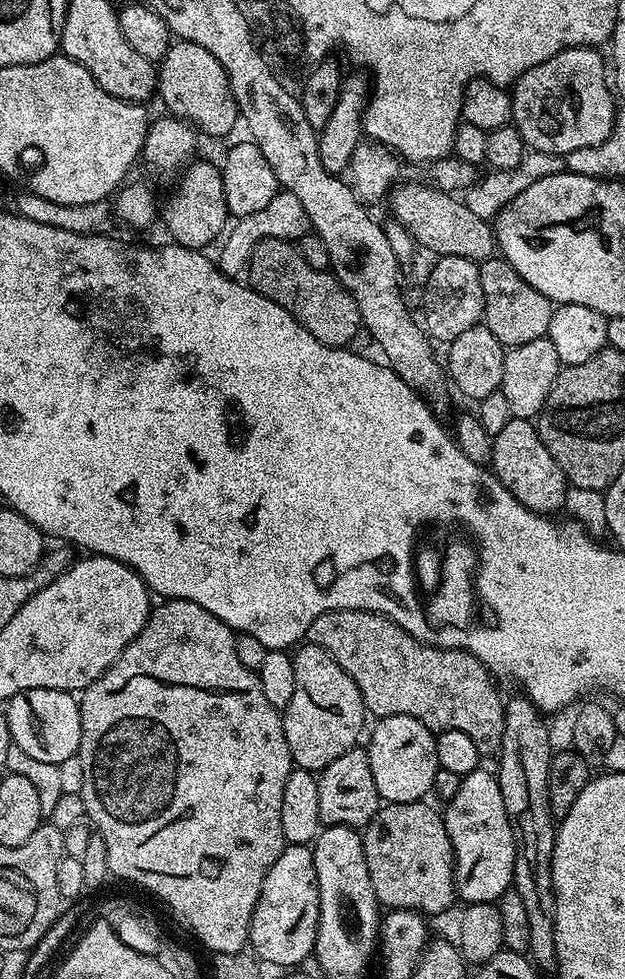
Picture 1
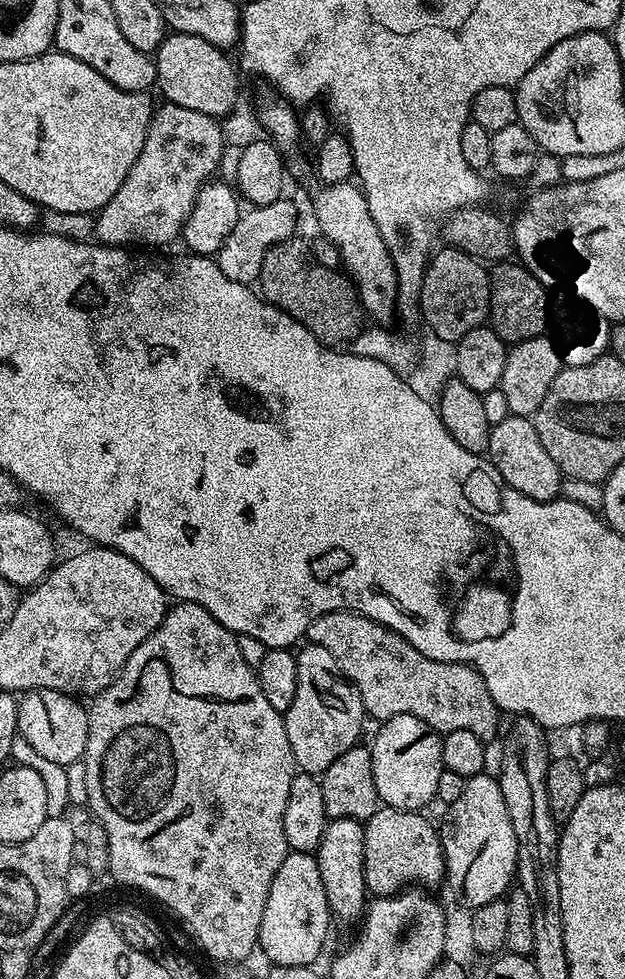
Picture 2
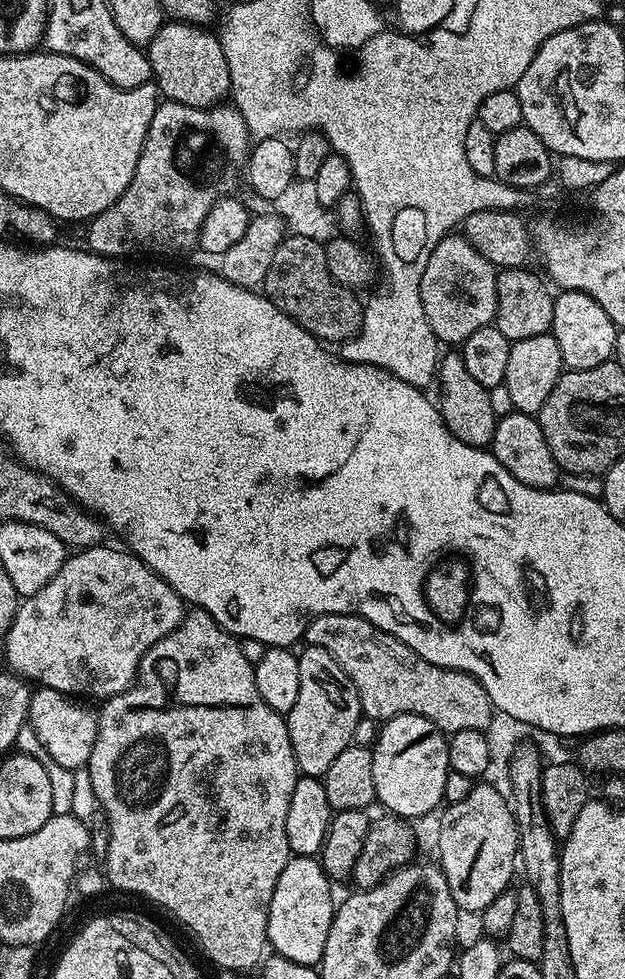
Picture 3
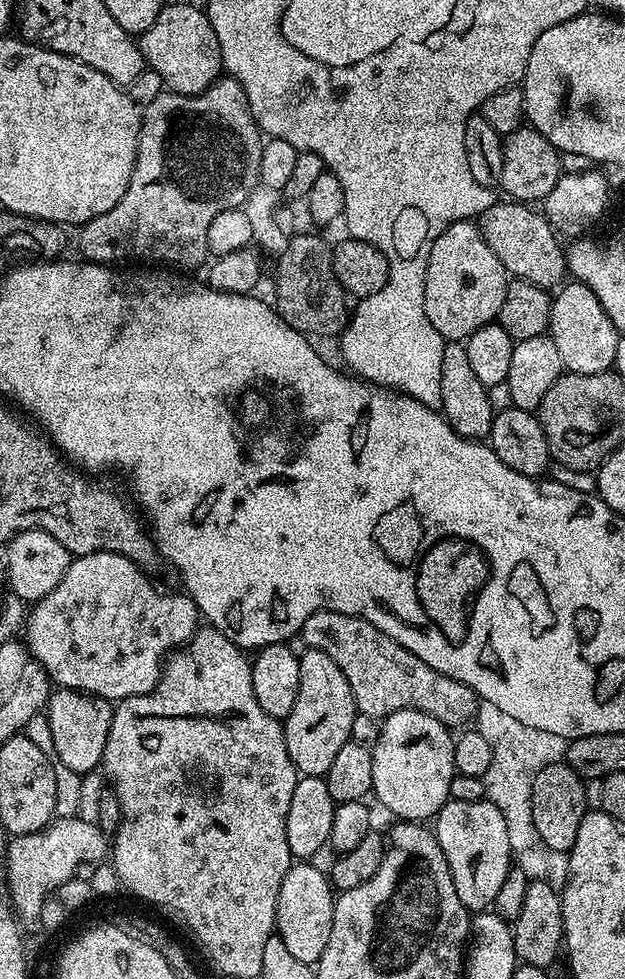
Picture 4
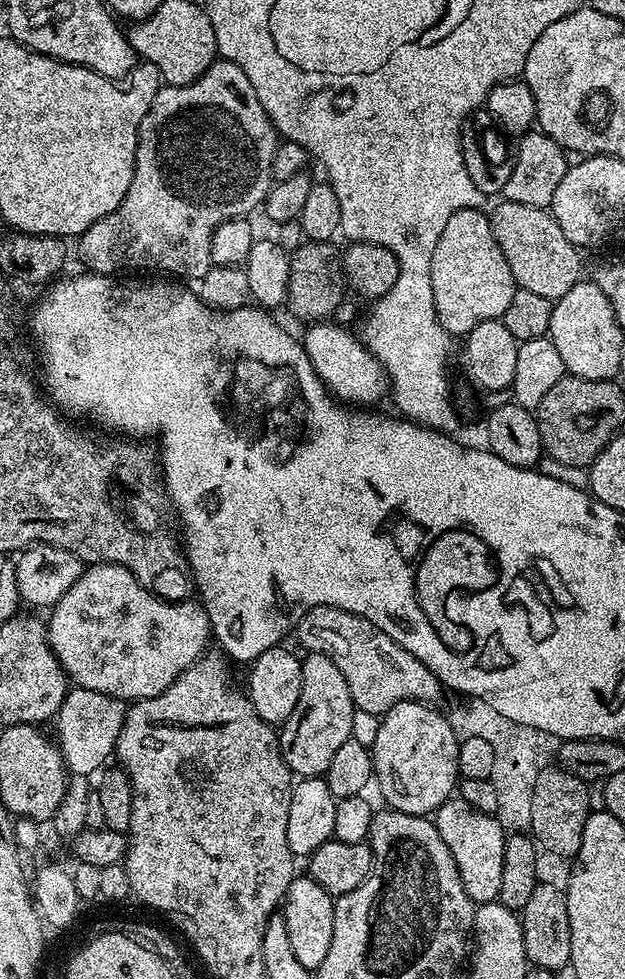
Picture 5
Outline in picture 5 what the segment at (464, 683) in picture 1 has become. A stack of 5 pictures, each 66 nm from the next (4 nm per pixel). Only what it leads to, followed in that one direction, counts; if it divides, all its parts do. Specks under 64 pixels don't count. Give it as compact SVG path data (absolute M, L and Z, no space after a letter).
M318 606L312 608L302 617L300 623L294 629L294 636L300 639L300 644L308 652L321 652L342 670L342 678L346 678L346 686L350 686L350 698L356 704L357 709L365 711L366 714L372 714L381 717L389 712L394 706L398 706L407 700L417 700L420 704L439 705L440 695L446 692L440 679L430 671L410 650L398 646L378 626L374 626L366 618L358 614L350 614L346 610L338 610L334 606Z

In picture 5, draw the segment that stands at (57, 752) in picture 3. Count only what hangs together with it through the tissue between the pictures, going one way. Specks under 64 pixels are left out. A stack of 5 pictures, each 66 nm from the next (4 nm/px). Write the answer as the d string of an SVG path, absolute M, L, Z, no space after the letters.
M69 687L62 706L54 714L54 725L56 724L54 740L64 759L65 769L71 775L95 777L109 763L107 760L113 759L118 734L124 725L125 711L126 704L123 700L98 694L98 690Z

